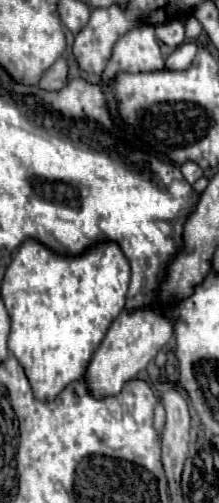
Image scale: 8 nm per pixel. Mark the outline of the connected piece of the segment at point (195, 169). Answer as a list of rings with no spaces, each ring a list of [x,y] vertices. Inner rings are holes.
[[[191,160],[185,162],[185,164],[181,164],[181,172],[183,172],[183,176],[185,176],[185,180],[189,184],[195,184],[203,176],[203,170],[195,162],[191,162]]]

